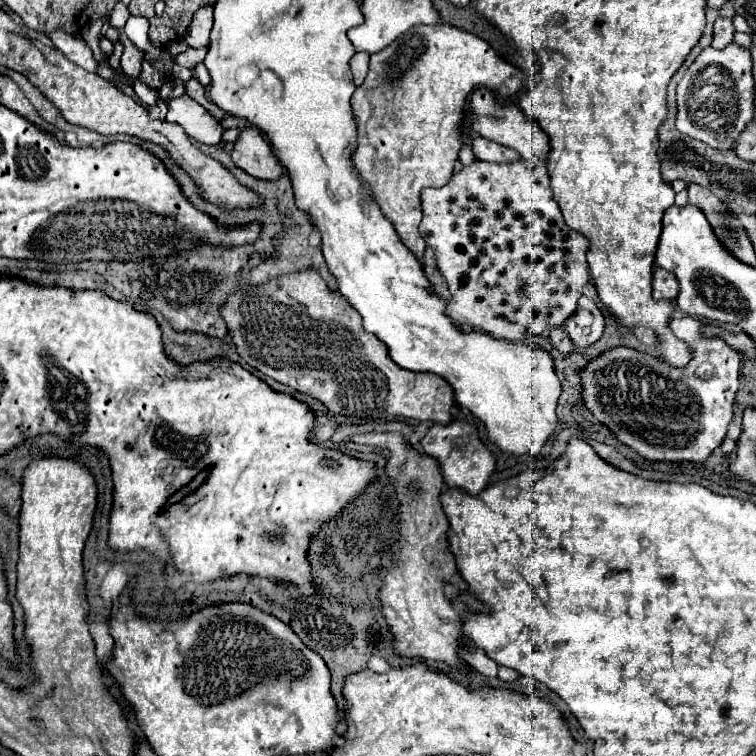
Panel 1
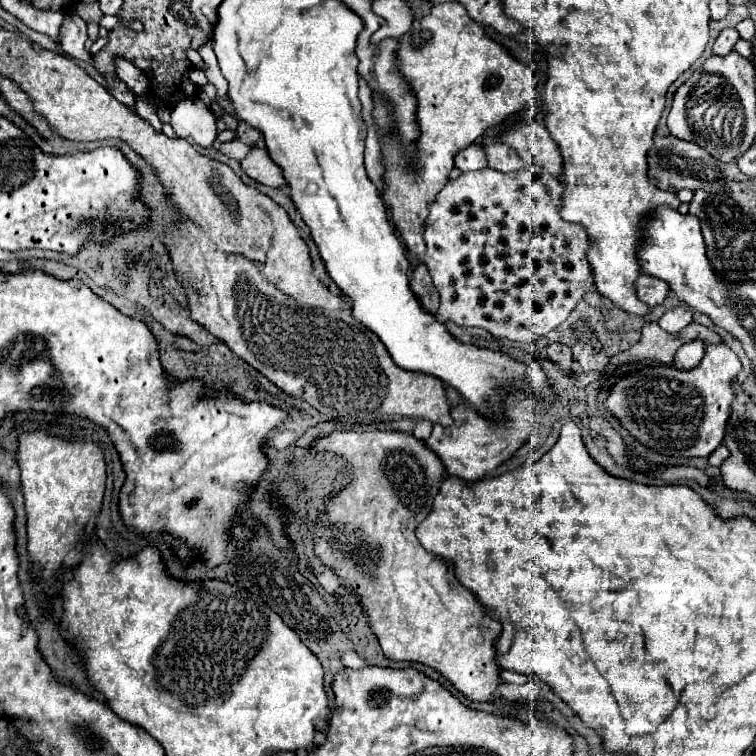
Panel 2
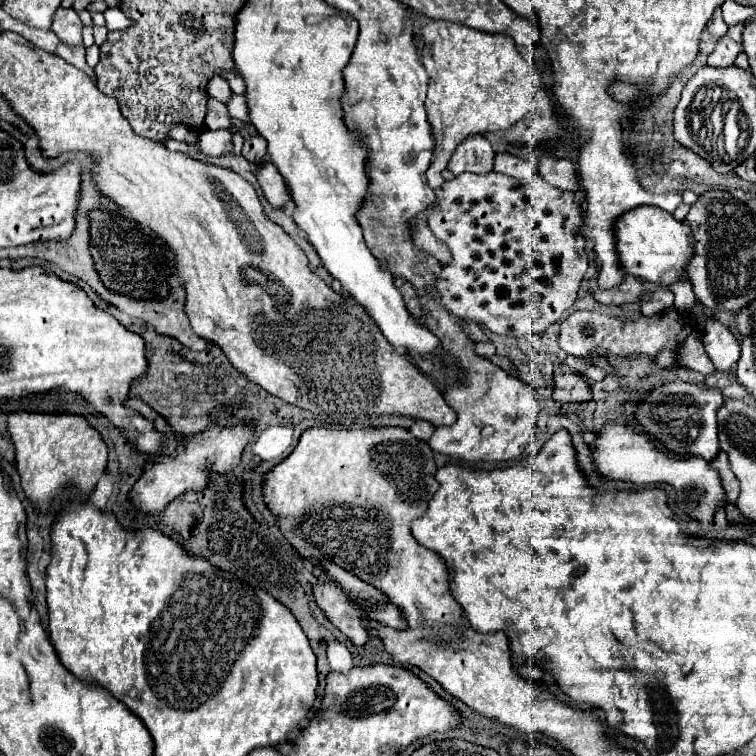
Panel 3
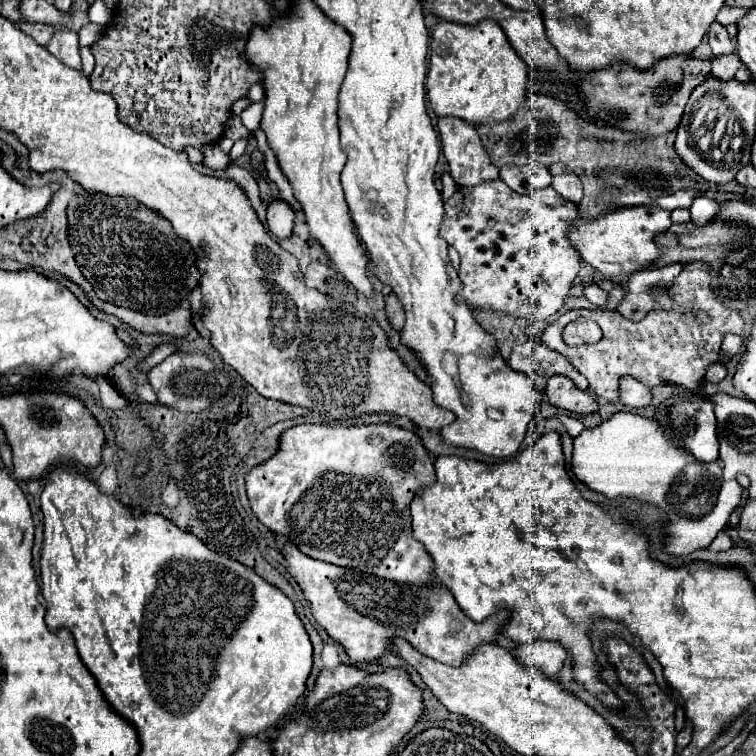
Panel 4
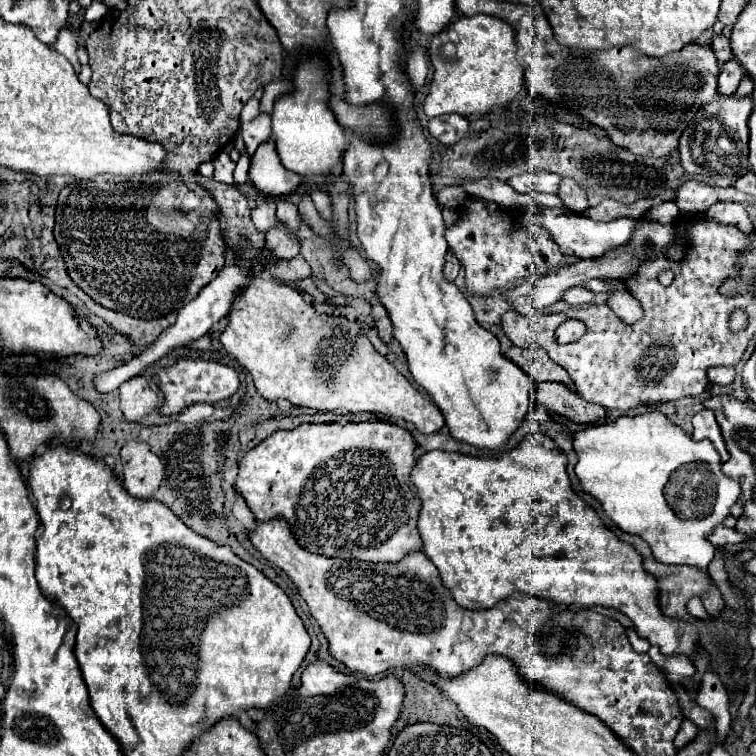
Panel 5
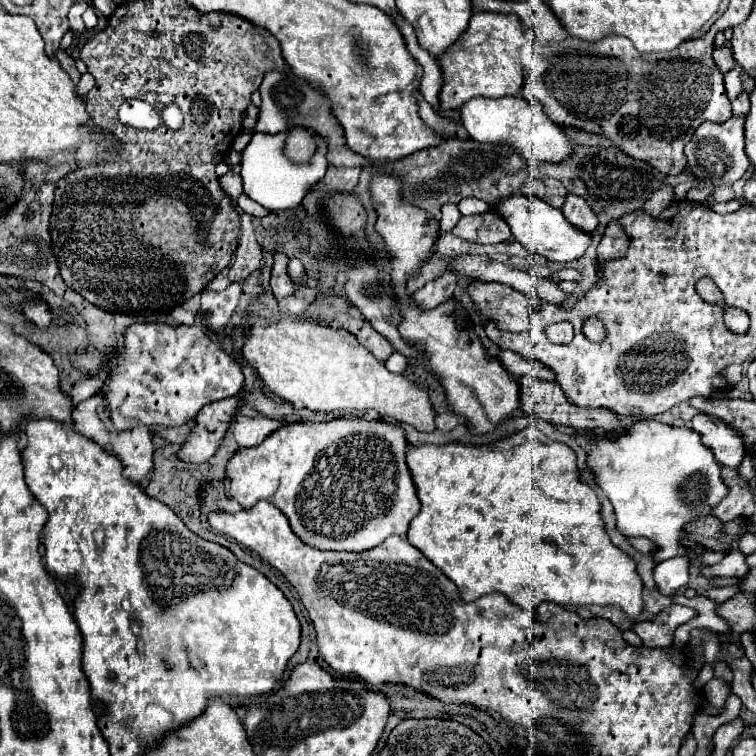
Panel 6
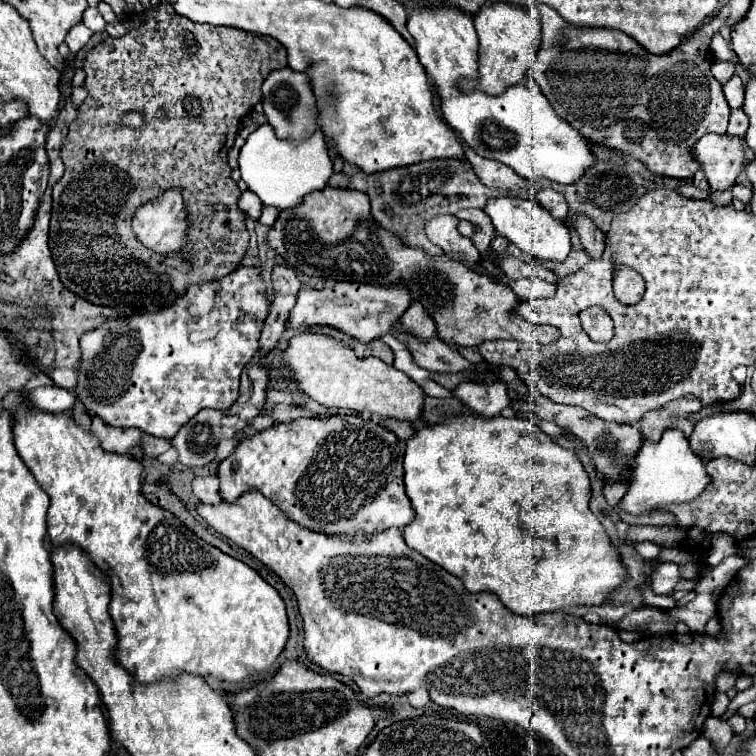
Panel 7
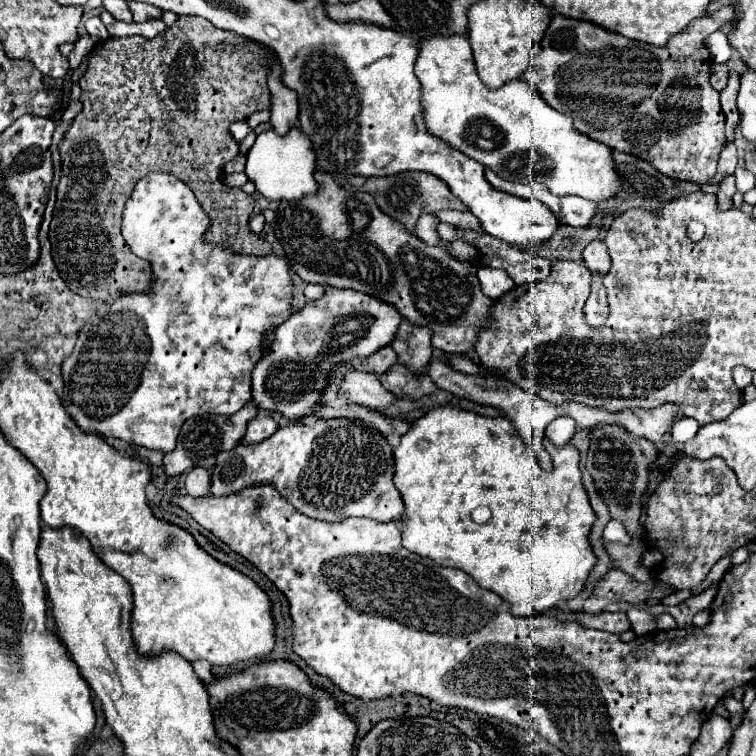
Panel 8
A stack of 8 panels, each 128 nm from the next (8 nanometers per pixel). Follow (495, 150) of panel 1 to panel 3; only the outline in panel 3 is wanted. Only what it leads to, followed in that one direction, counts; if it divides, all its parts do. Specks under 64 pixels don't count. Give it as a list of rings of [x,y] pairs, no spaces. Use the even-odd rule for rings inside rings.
[[[496,154],[494,172],[500,172],[512,178],[532,178],[538,174],[538,164],[512,154]]]

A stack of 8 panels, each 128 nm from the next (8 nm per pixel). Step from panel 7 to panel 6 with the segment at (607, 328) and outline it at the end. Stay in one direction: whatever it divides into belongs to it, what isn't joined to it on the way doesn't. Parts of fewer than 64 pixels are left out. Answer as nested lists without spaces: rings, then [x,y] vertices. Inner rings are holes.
[[[590,316],[588,320],[584,320],[582,332],[584,336],[588,336],[590,342],[602,342],[606,338],[606,328],[598,316]]]

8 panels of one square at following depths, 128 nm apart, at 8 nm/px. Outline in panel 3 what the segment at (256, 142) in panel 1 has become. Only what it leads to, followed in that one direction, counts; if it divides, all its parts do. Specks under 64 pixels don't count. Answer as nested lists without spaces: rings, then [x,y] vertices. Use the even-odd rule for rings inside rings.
[[[264,162],[258,170],[256,170],[256,178],[260,182],[260,188],[264,192],[264,198],[276,208],[282,210],[288,202],[290,202],[290,194],[286,190],[286,184],[280,176],[280,172],[276,170],[276,166],[272,162]]]

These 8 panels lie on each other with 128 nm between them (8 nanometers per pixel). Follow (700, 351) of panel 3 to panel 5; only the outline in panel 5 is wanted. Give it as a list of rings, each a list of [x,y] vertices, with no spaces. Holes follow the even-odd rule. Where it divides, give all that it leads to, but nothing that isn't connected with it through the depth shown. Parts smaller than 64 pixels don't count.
[[[718,366],[718,368],[710,368],[708,370],[708,378],[712,384],[720,384],[720,386],[728,386],[734,382],[736,376],[736,368],[734,366]]]

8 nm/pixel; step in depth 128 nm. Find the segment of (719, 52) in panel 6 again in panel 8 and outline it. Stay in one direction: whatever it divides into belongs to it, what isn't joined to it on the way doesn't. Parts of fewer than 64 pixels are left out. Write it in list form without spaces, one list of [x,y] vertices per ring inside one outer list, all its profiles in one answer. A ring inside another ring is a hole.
[[[714,64],[712,66],[712,74],[710,74],[712,88],[722,92],[726,88],[726,80],[728,80],[728,66],[726,64]]]

